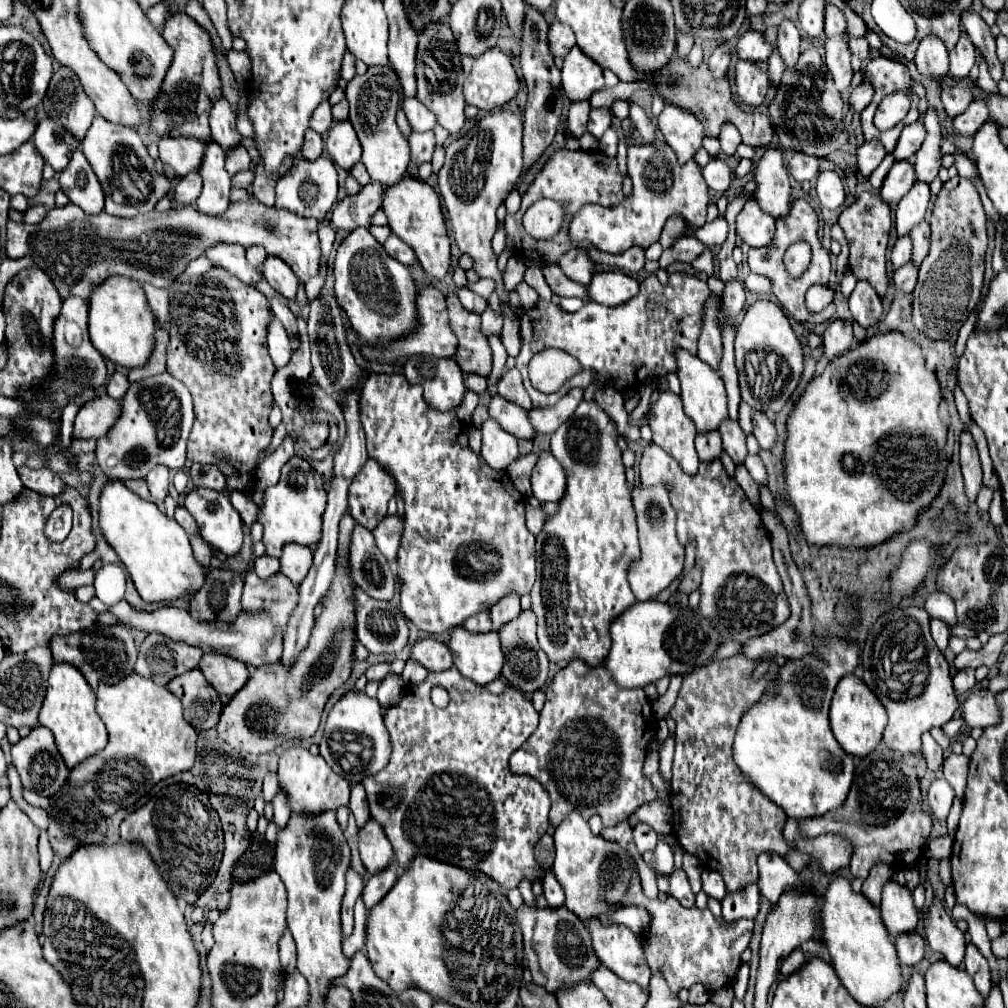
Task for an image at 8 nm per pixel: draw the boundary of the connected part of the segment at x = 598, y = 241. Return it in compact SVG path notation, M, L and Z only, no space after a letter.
M628 135L626 145L628 145L628 173L634 185L630 199L616 207L602 205L582 207L570 223L570 239L588 241L608 253L622 253L632 245L646 249L648 245L656 243L664 227L664 221L676 213L682 215L688 225L702 227L706 223L706 207L710 199L708 185L702 177L700 165L694 159L680 165L676 153L664 141L636 143Z

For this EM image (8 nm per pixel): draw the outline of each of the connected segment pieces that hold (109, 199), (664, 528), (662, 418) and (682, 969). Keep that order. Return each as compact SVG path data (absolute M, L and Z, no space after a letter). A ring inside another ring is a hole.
M96 115L92 127L82 141L82 153L86 155L88 163L92 165L106 199L106 213L118 217L134 217L140 211L148 213L154 209L156 201L160 201L166 191L170 189L170 181L162 179L154 167L154 159L148 155L142 139L132 127L114 125L104 117ZM158 181L158 187L156 183Z
M636 485L634 491L638 491L636 499L636 525L638 525L638 539L640 539L640 559L632 561L632 567L628 569L628 581L638 601L654 599L658 593L668 589L674 579L682 573L684 565L684 549L678 543L676 537L676 513L668 501L668 493L664 487L640 487Z
M672 391L660 393L660 399L650 407L648 423L654 433L652 441L672 455L688 475L694 475L700 463L694 449L696 427L694 421L684 413L680 395Z
M630 857L630 869L632 869L630 885L622 901L608 907L608 915L630 905L640 905L648 909L650 925L646 933L642 933L646 961L652 967L652 971L658 971L666 979L672 995L678 995L680 989L688 989L694 983L702 983L710 993L730 985L742 963L740 957L750 943L752 921L738 919L728 923L722 917L716 919L708 907L698 909L694 905L686 909L674 897L668 897L666 901L650 901L642 891L642 881L640 881L640 873L634 857Z

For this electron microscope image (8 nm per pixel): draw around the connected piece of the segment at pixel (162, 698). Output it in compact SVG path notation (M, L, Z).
M132 671L114 685L102 681L96 691L96 711L108 729L108 745L96 755L92 755L88 761L78 763L70 771L66 785L78 787L106 817L112 817L122 807L134 805L158 781L180 771L188 771L194 765L196 729L182 717L180 699L176 699L166 687L152 683L152 679L144 679L142 675Z

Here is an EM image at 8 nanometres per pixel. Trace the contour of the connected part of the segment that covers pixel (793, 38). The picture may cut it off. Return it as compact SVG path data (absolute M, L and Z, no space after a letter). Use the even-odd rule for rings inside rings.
M784 19L778 27L778 49L786 67L792 67L792 63L796 63L800 55L800 41L802 37L798 33L798 27L790 19Z

